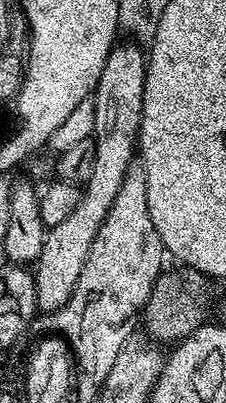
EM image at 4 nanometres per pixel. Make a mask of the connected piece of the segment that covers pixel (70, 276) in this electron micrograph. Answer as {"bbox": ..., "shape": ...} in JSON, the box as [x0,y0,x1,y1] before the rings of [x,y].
{"bbox":[34,41,146,312],"shape":[[[135,41],[122,42],[113,45],[94,91],[96,159],[93,171],[83,187],[74,212],[70,212],[62,224],[47,227],[42,256],[34,264],[36,305],[44,312],[62,308],[62,304],[70,300],[74,284],[78,284],[78,276],[82,276],[82,264],[86,264],[86,256],[90,256],[90,244],[94,244],[94,236],[98,236],[98,228],[102,220],[106,220],[106,212],[110,212],[110,204],[114,204],[114,196],[118,196],[118,188],[122,188],[122,180],[129,166],[133,165],[138,150],[146,84],[146,54]]]}

